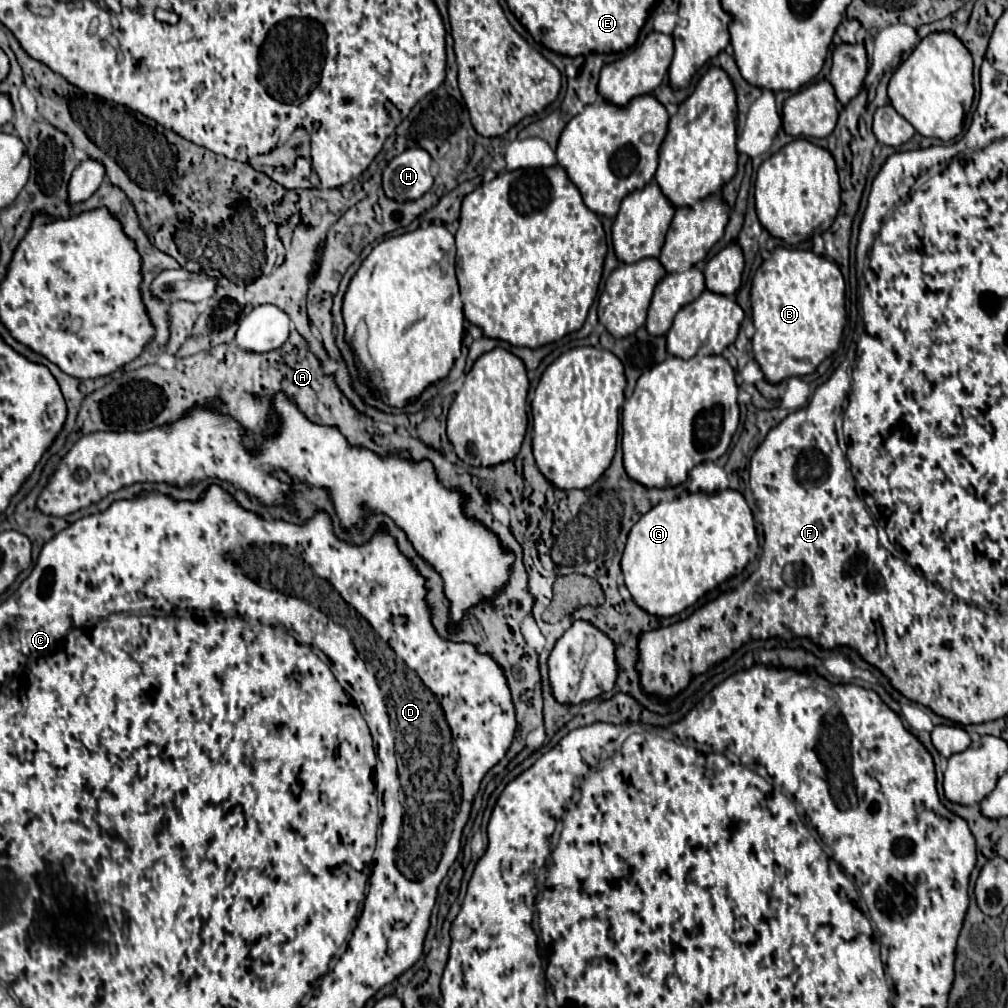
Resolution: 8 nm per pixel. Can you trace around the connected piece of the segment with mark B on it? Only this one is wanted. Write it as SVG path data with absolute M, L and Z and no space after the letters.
M777 246L771 256L757 268L751 286L753 300L753 354L759 362L765 380L771 384L783 382L791 376L811 374L827 356L831 356L843 336L845 326L845 280L835 262L811 250Z

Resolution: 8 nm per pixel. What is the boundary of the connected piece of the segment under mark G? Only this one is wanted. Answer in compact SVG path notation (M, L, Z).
M739 490L689 492L659 502L635 522L623 550L621 570L637 606L665 618L693 606L705 592L741 572L757 548L753 512Z

